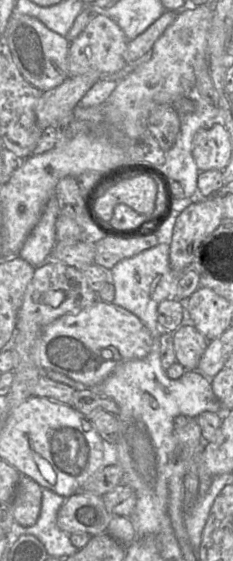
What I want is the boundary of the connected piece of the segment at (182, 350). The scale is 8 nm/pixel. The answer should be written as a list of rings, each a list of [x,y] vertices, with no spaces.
[[[186,320],[173,332],[173,342],[176,361],[186,370],[197,370],[209,341]]]

